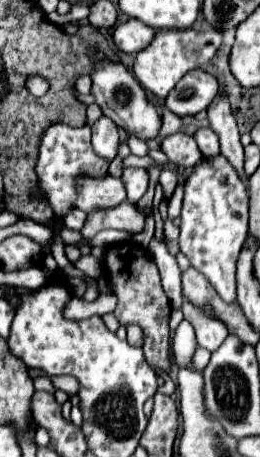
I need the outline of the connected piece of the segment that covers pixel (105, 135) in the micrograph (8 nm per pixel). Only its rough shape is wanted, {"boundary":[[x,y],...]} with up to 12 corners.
{"boundary":[[109,117],[91,125],[93,149],[115,159],[119,131]]}

